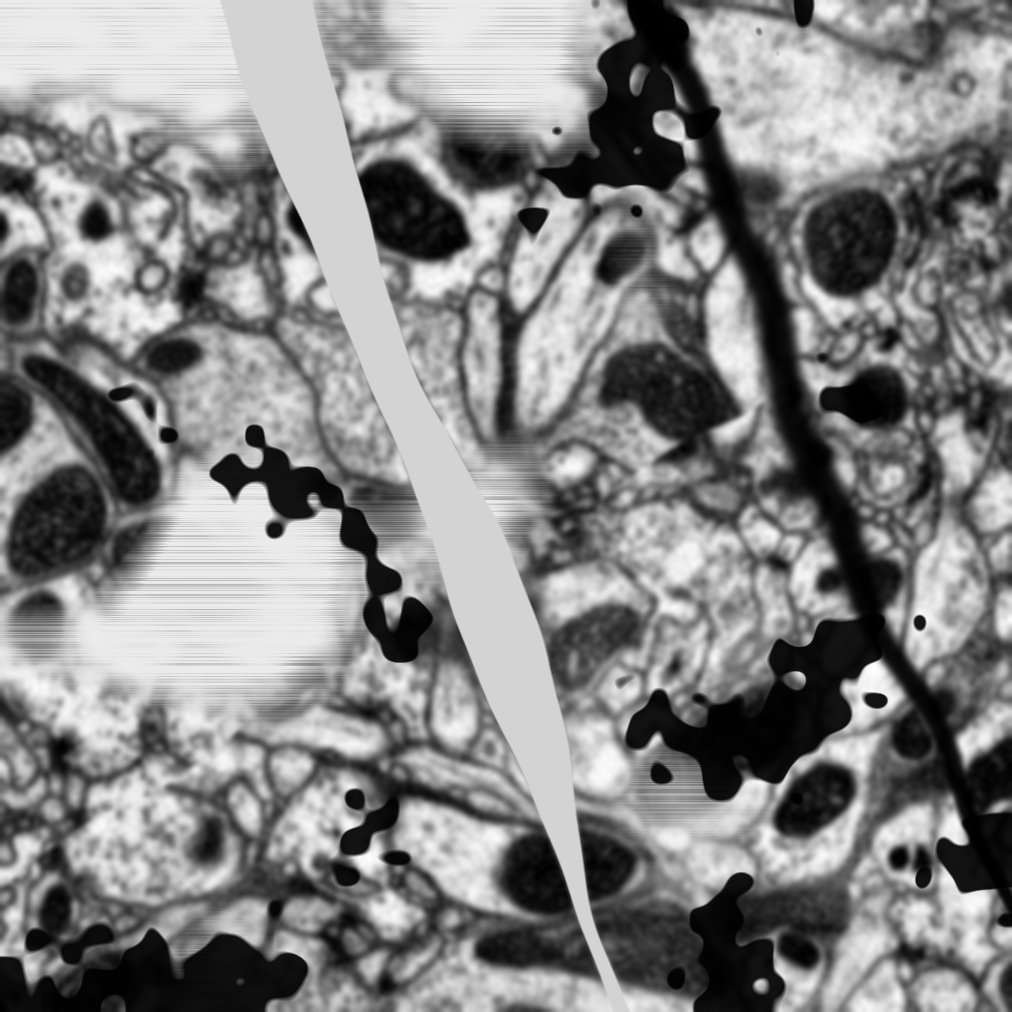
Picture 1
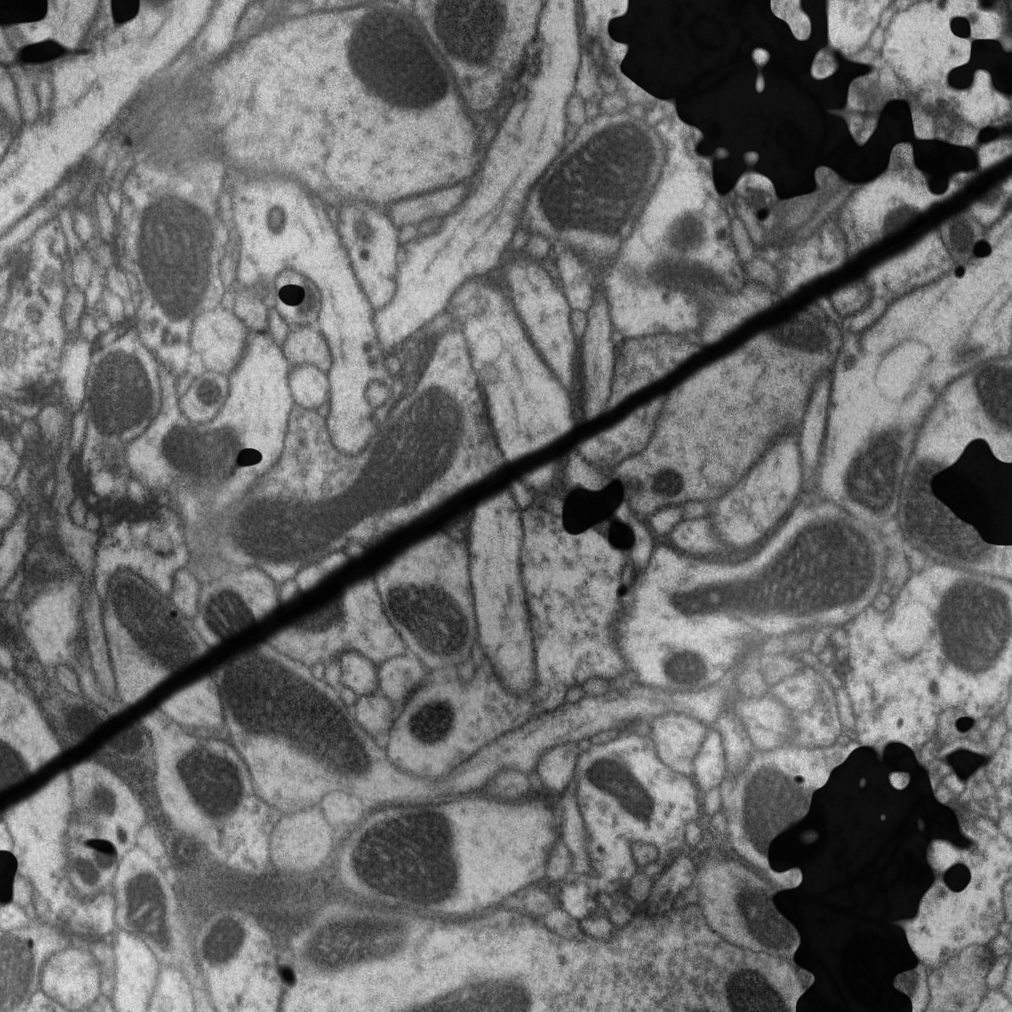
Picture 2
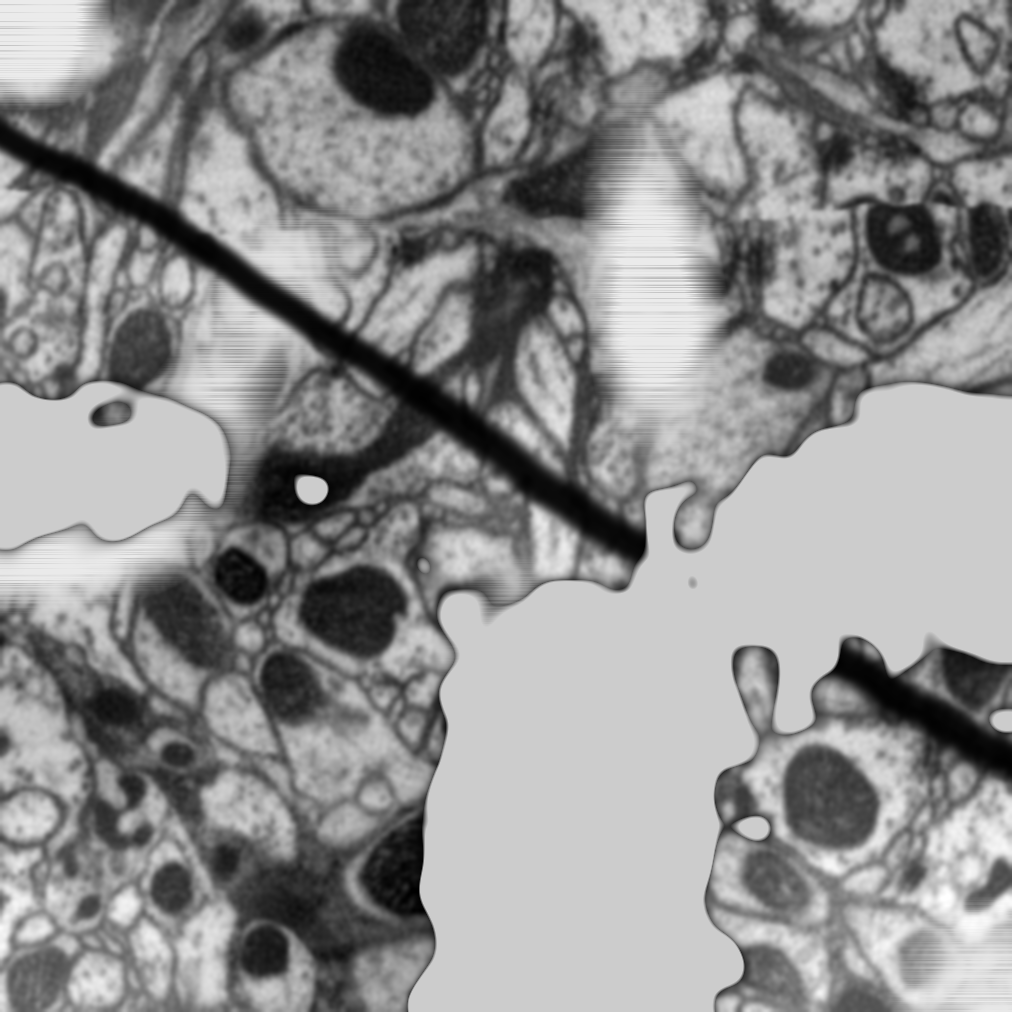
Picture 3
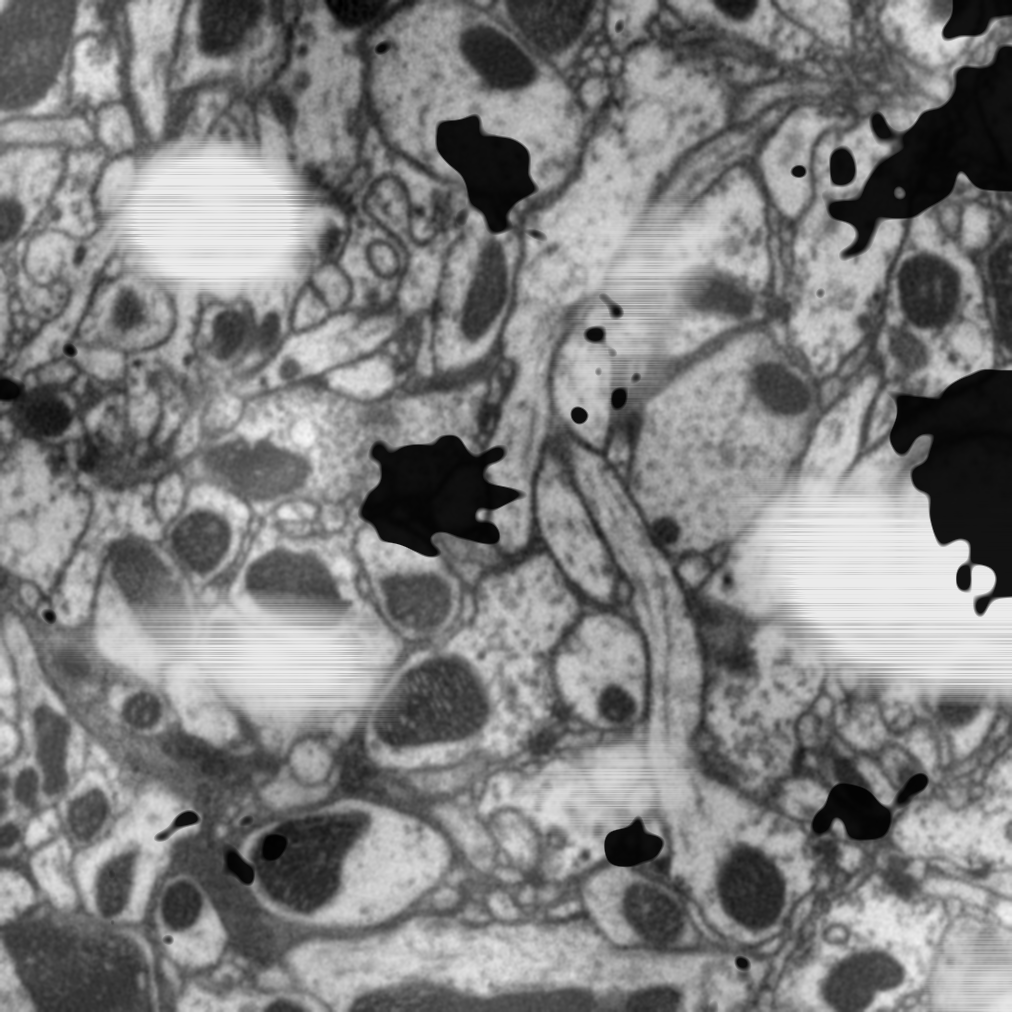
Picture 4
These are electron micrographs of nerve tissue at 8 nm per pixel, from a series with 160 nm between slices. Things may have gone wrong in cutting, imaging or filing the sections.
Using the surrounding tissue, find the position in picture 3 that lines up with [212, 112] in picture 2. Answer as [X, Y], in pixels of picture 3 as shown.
[175, 129]

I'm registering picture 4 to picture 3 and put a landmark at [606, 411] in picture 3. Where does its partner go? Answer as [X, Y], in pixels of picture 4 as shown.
[632, 395]

